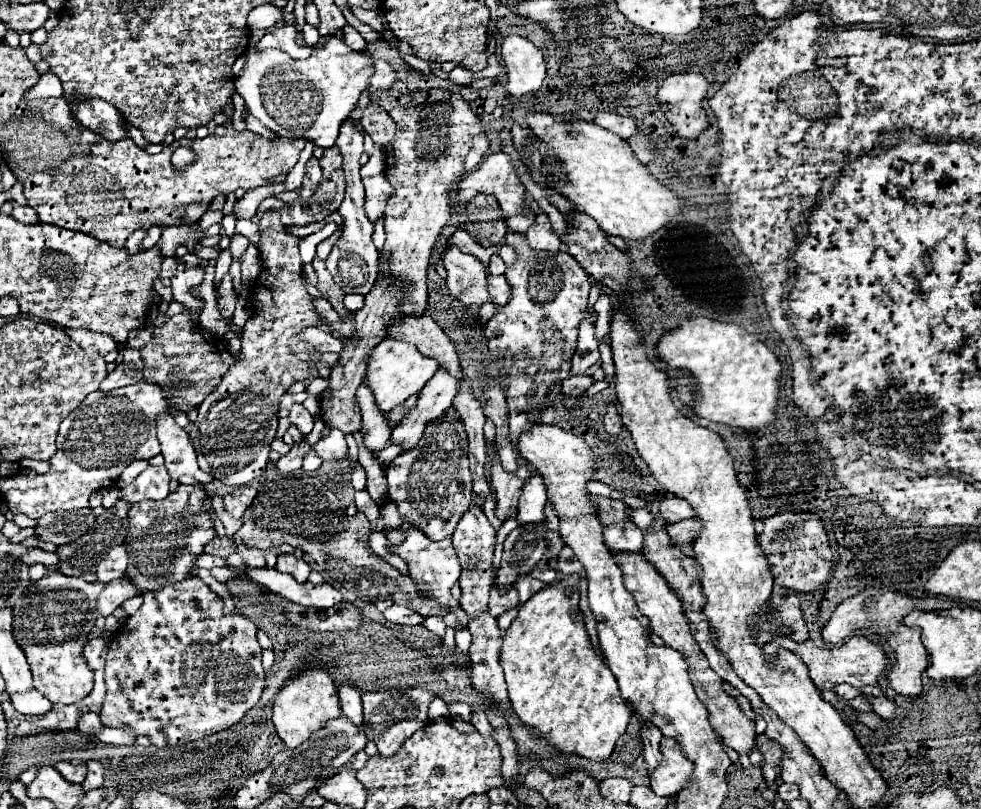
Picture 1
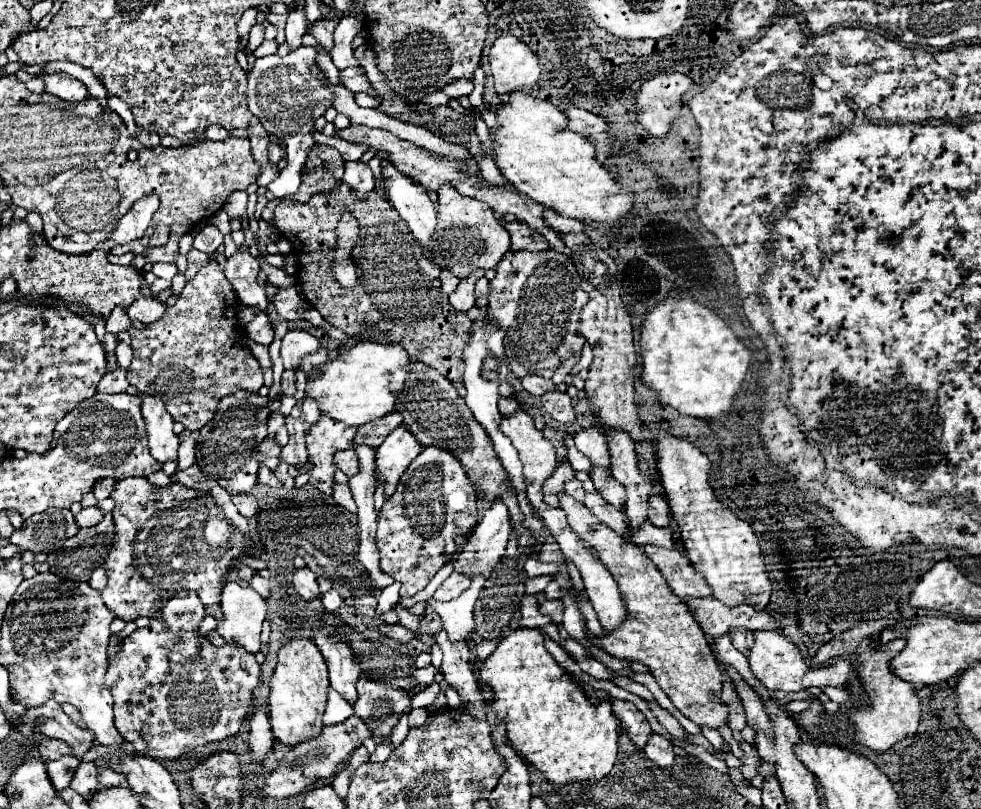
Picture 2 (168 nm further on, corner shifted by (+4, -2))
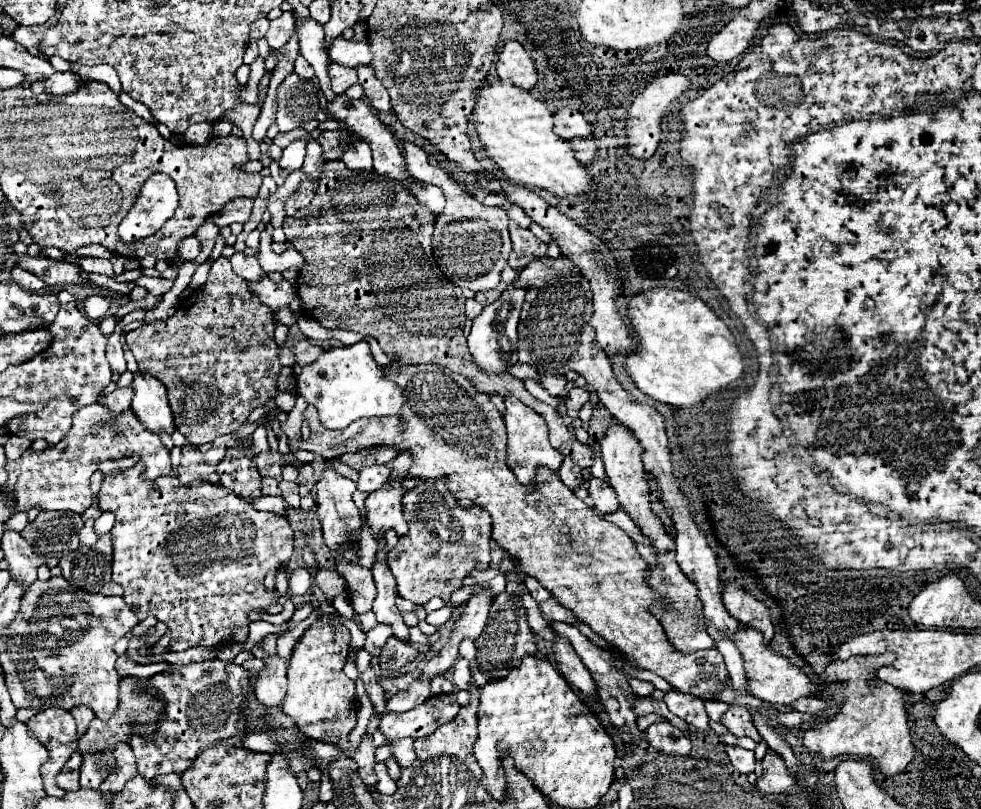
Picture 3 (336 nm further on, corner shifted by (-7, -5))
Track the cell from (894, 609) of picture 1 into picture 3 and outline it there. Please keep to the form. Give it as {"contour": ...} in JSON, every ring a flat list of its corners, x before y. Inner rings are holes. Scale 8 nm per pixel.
{"contour":[[855,655,851,659,835,659,827,665,821,675,823,683,841,681,845,683,845,703,841,711,823,723,819,729,809,729,803,735,803,745,811,753,821,753,825,759,835,755,861,755,873,757,883,775,901,773,907,763,915,757,915,743,911,737,905,691,883,683,875,685,875,671,883,665,891,665,895,655]]}

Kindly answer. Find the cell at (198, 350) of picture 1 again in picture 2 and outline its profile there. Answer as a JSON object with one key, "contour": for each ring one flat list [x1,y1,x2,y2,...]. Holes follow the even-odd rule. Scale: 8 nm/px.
{"contour":[[210,254,208,264,200,268,200,272,184,286,176,304,166,306,166,312,160,320,144,326,144,328,128,328,132,338,134,358,126,372,128,382,140,392,152,392,160,396,166,404,166,410,174,416,176,422,182,422,186,430,194,432,206,426,214,414,218,412,218,400,234,394,238,390,258,392,262,388,262,366,254,358,254,354,240,344,244,330,238,322,238,296,232,284,226,280,220,264]]}

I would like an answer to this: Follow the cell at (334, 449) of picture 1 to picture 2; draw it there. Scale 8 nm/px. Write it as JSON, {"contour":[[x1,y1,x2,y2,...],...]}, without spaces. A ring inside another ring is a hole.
{"contour":[[350,448,350,450,346,450,346,452,338,452,336,454,338,458,336,458,336,464,338,464,338,468,350,478,350,476,354,476,358,470,360,470,360,464,358,464,358,460,356,460,356,452]]}

